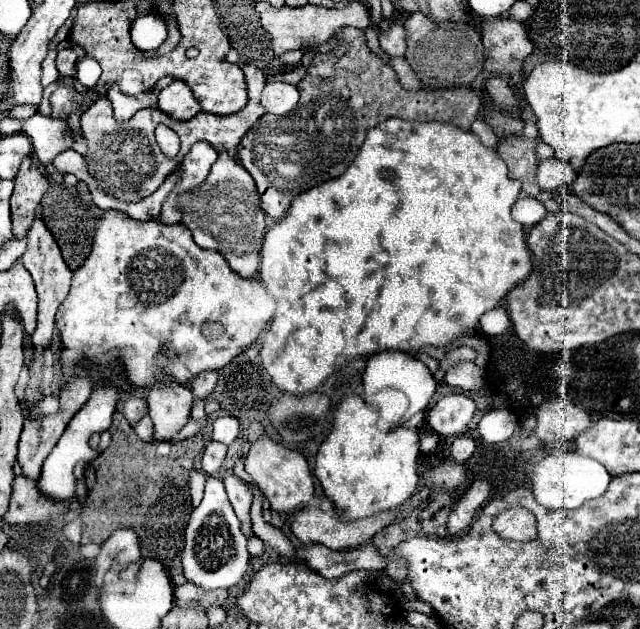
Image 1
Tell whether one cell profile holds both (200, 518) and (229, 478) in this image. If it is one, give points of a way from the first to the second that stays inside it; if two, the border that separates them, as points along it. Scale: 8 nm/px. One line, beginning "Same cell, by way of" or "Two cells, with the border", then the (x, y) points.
Two cells, with the border (222, 481), (229, 496), (229, 501), (241, 522), (241, 529), (245, 537), (248, 538)

